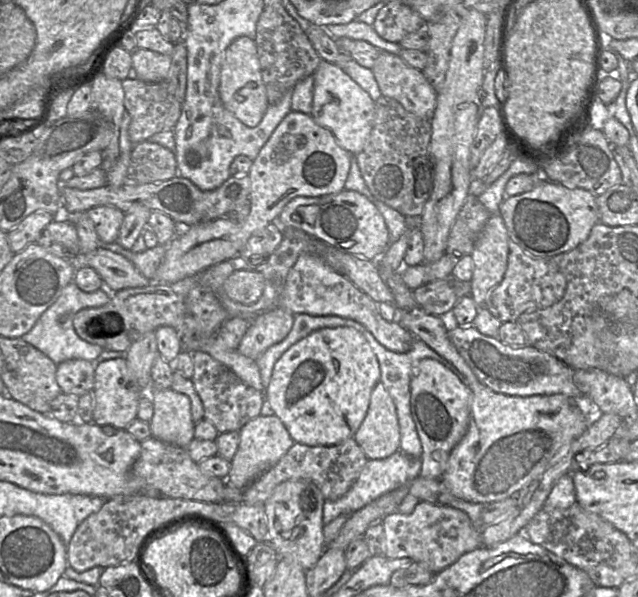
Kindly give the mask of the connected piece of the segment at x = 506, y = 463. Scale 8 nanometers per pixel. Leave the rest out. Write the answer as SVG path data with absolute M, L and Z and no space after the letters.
M398 309L397 320L415 338L424 341L439 355L450 361L465 377L472 394L470 420L466 434L452 449L447 467L440 480L455 497L467 502L489 504L517 494L526 484L545 471L551 460L567 444L578 438L591 425L591 418L585 416L573 398L562 394L533 395L527 397L509 396L493 391L479 381L472 369L459 354L448 336L439 316L426 313L423 309Z

